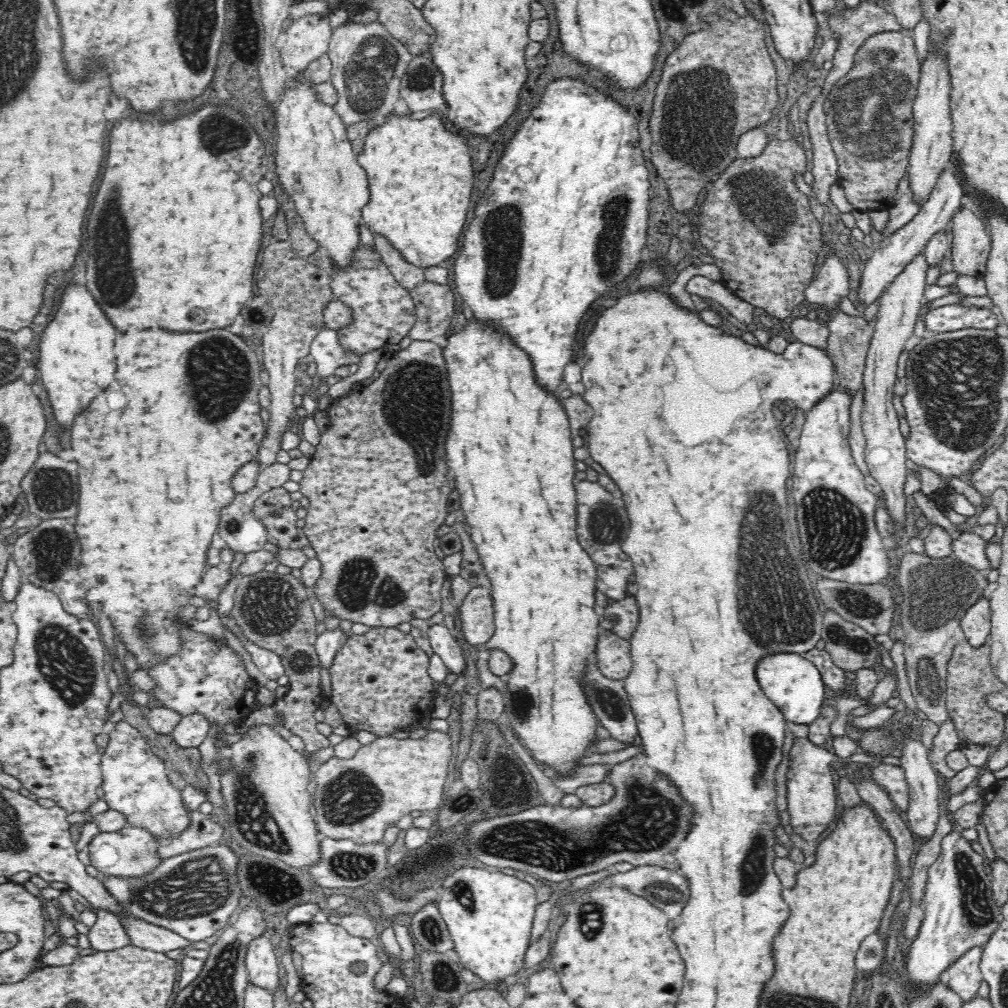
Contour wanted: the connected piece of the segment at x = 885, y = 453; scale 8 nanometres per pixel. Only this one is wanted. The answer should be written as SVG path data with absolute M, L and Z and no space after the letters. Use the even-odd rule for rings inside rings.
M924 252L918 253L894 278L879 298L880 306L875 315L874 332L871 336L865 369L863 372L864 408L861 411L862 430L866 437L865 461L871 478L874 478L881 488L881 504L890 515L895 531L891 534L892 540L898 542L900 532L906 520L906 482L905 438L900 433L898 414L892 405L897 365L900 354L904 350L906 340L913 334L914 324L920 318L920 306L925 301L926 270L928 261Z

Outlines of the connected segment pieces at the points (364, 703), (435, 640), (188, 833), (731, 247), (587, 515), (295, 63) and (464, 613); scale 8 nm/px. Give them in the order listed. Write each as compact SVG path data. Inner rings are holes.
M372 627L370 631L363 636L352 635L350 638L347 638L346 642L340 647L338 654L336 654L336 658L332 660L332 666L329 668L332 687L330 702L336 705L345 724L349 725L351 733L367 730L368 732L372 732L372 734L376 734L376 736L388 737L389 734L395 730L409 730L415 723L430 718L436 690L432 685L433 680L430 678L428 667L429 656L416 644L416 641L412 638L410 633L404 634L404 632L400 632L396 627Z
M440 624L432 625L429 631L429 639L434 652L442 659L448 672L462 674L466 661L462 655L461 645L456 641L451 630Z
M195 810L189 813L190 826L179 838L172 839L168 844L160 843L156 854L160 858L170 858L190 850L206 848L206 846L219 844L222 838L222 828L212 821L210 816Z
M771 138L766 146L766 149L756 158L736 158L730 164L720 171L718 180L708 182L708 192L704 196L704 202L700 206L700 220L698 221L698 232L700 240L709 250L709 254L714 257L715 264L720 268L723 276L723 285L734 296L740 297L742 300L749 302L752 306L763 308L766 315L771 318L778 318L784 320L792 314L792 310L796 306L800 306L802 302L806 301L805 288L814 280L816 274L816 262L818 262L818 252L822 250L822 225L810 210L810 201L806 194L802 193L796 183L794 183L794 173L799 172L803 174L806 171L806 154L802 151L799 142L788 142L780 140L780 138Z
M581 480L576 482L575 490L576 496L578 496L576 502L578 504L576 508L578 540L582 540L582 546L584 546L591 559L596 562L597 590L615 601L625 600L630 596L630 593L627 592L630 587L628 578L635 573L633 562L620 544L620 538L623 538L623 534L618 534L618 532L624 532L626 524L628 524L626 510L622 514L622 500L614 498L610 492L606 492L598 484L598 481Z
M308 14L286 30L287 40L279 49L280 62L291 72L302 72L329 49L332 31L326 14Z
M471 588L459 610L462 636L468 644L481 646L492 638L495 619L490 588Z

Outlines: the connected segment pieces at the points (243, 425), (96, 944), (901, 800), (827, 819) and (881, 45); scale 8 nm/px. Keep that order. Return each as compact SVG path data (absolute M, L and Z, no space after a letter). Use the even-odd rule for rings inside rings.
M226 327L206 332L168 332L168 330L128 330L118 334L116 340L116 364L118 370L114 380L106 392L98 394L94 402L78 412L74 426L72 426L72 450L74 460L78 462L78 476L80 476L80 500L75 518L75 528L78 538L82 540L84 560L79 568L84 592L88 601L100 603L100 609L112 622L114 634L119 634L120 641L135 656L138 668L148 670L161 663L169 656L177 655L181 647L180 630L187 624L182 622L176 610L186 605L192 605L196 597L196 586L199 586L208 572L207 550L210 548L212 536L216 534L222 509L234 500L235 492L231 480L238 469L247 462L257 458L258 446L264 438L265 428L260 417L262 408L259 403L260 358L246 344L246 339L233 334Z
M108 909L97 911L97 919L87 934L91 948L97 951L112 951L131 944L120 917Z
M879 764L871 772L876 783L888 790L894 806L907 810L909 806L909 788L905 779L905 770L894 764Z
M808 737L794 738L788 754L789 766L786 773L787 812L794 833L809 843L815 843L836 818L836 786L832 771L834 770L835 753L826 746L818 746Z
M879 32L874 36L868 37L864 44L856 51L854 59L854 66L850 72L846 74L837 84L833 87L830 96L830 108L826 114L827 133L829 134L829 142L833 147L834 153L838 163L838 183L845 192L845 197L848 202L852 204L854 209L860 211L888 211L895 201L895 194L900 180L904 177L906 172L910 152L914 146L914 120L913 120L913 102L915 100L917 85L920 77L921 64L919 63L915 42L908 32Z

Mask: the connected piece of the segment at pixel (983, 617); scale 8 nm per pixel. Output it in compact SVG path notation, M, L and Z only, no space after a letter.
M983 594L970 608L967 608L960 621L965 639L974 647L982 646L991 635L991 608L990 602Z

